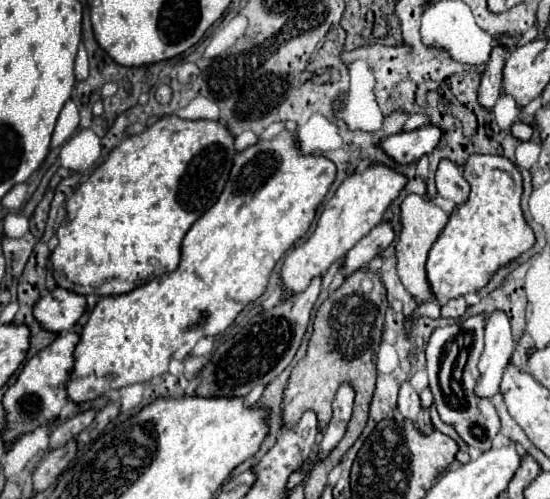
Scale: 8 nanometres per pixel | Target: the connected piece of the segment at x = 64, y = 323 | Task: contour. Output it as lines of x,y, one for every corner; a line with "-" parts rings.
55,288
47,292
33,308
39,324
49,332
71,330
87,310
87,298
65,288

